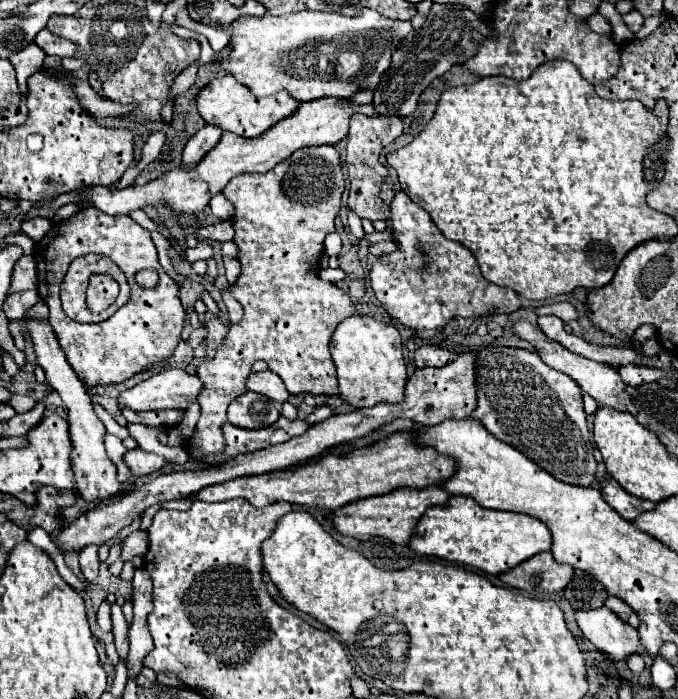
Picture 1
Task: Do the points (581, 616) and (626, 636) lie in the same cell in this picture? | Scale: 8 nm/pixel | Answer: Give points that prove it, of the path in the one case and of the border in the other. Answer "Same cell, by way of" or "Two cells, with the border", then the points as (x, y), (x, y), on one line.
Same cell, by way of (616, 645)

